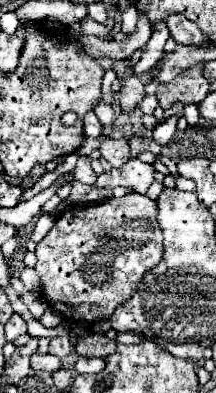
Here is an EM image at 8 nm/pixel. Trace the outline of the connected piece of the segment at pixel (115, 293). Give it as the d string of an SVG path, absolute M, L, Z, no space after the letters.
M127 193L121 199L109 199L105 203L97 203L91 207L71 207L67 209L53 225L53 229L45 235L41 243L37 243L37 265L35 271L43 283L43 297L47 305L57 311L63 319L77 323L95 323L99 319L109 319L111 311L125 299L135 293L145 271L155 267L163 255L163 233L157 223L157 203L147 195Z

